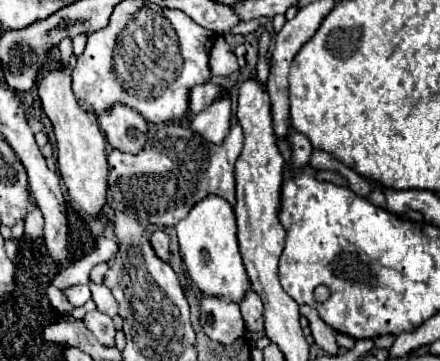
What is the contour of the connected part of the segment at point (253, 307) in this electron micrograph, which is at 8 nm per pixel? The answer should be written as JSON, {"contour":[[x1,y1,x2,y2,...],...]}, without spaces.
{"contour":[[248,291,246,299,240,303,242,317,246,321,248,331,262,331,264,329,264,319,262,319,262,301,256,291]]}

